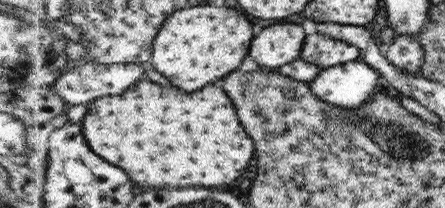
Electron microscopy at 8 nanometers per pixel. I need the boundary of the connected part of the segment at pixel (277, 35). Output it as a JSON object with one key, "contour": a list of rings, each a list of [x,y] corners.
{"contour":[[[300,24],[274,25],[256,37],[251,55],[261,67],[279,68],[300,59],[306,37]]]}

